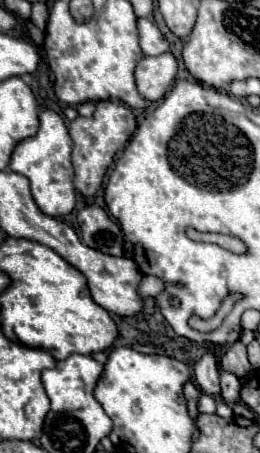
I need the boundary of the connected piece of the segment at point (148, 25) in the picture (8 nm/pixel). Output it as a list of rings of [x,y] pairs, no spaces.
[[[138,18],[138,36],[140,36],[140,48],[146,56],[158,56],[168,52],[168,40],[152,20]]]

